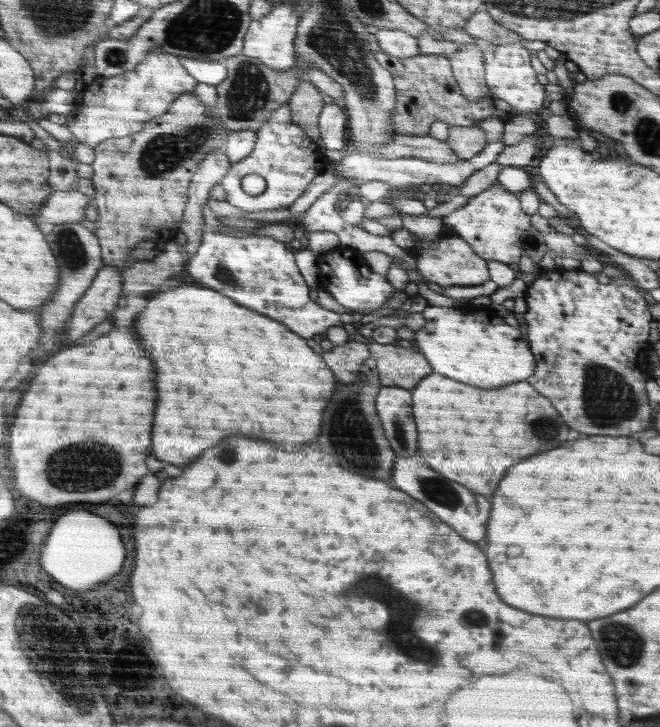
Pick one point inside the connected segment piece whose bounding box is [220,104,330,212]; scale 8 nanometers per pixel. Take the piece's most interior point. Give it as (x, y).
(283, 155)

